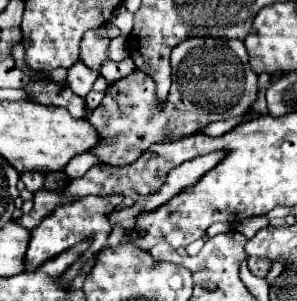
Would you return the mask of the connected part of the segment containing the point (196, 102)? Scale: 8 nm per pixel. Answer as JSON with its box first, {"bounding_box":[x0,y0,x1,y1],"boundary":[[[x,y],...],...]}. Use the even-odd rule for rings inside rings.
{"bounding_box":[88,38,258,166],"boundary":[[[188,38],[172,48],[172,88],[164,104],[156,104],[154,88],[142,70],[108,86],[102,104],[88,116],[92,126],[100,130],[100,146],[92,152],[112,166],[128,166],[136,162],[150,146],[174,142],[192,136],[210,122],[240,118],[256,102],[258,76],[250,68],[248,52],[242,40]]]}

